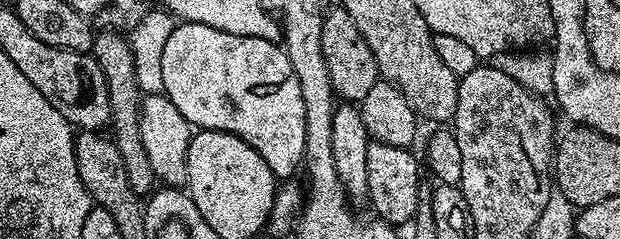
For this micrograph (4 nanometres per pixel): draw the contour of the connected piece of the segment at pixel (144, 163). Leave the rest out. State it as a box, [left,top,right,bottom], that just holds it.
[93,32,157,199]

